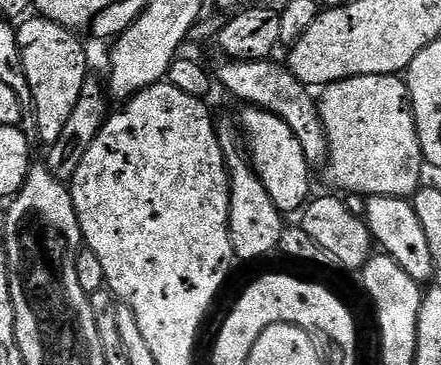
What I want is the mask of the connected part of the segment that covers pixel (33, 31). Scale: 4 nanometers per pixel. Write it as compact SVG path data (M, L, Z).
M41 16L33 17L27 17L21 23L23 26L17 27L18 43L24 76L28 76L32 100L36 104L38 138L49 144L60 140L60 132L64 132L64 124L72 117L72 108L76 108L76 100L80 100L80 92L88 81L86 50L73 29Z

